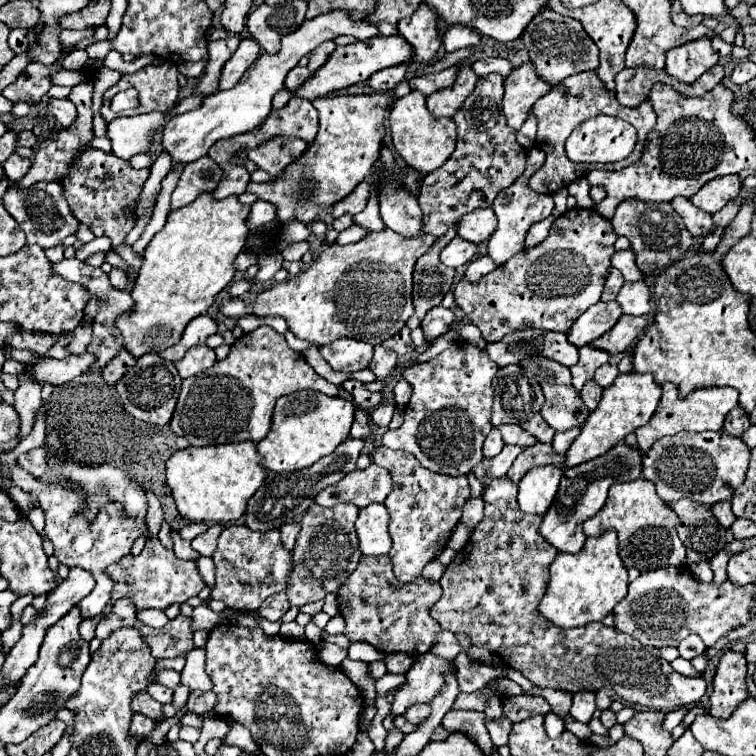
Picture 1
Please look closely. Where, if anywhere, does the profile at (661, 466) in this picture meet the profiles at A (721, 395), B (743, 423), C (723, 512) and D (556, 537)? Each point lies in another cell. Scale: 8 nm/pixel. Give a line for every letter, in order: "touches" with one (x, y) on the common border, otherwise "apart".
A: touches (680, 432)
B: touches (731, 434)
C: touches (719, 501)
D: touches (642, 466)

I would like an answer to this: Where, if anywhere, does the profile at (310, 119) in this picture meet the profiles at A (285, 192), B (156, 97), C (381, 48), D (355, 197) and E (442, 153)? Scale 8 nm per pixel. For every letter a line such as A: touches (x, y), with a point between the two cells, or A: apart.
A: touches (318, 122)
B: apart
C: touches (303, 97)
D: apart
E: apart

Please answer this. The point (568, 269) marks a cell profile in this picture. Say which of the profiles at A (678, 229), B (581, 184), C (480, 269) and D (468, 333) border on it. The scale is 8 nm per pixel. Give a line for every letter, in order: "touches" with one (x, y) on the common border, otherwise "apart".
A: touches (613, 227)
B: touches (586, 208)
C: touches (481, 279)
D: touches (479, 330)

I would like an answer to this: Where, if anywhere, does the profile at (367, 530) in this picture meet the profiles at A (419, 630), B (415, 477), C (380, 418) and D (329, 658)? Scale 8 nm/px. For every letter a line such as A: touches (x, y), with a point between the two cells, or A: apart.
A: touches (375, 556)
B: touches (387, 528)
C: apart
D: apart

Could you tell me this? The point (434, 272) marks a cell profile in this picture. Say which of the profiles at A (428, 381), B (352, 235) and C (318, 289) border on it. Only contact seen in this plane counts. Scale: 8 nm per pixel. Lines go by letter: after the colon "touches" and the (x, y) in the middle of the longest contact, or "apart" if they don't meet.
A: apart
B: apart
C: touches (412, 280)

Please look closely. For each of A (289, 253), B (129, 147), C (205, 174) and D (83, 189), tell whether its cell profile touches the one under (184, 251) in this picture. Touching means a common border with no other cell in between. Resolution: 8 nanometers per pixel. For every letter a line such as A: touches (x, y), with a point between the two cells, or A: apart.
A: apart
B: apart
C: touches (192, 200)
D: touches (141, 264)

